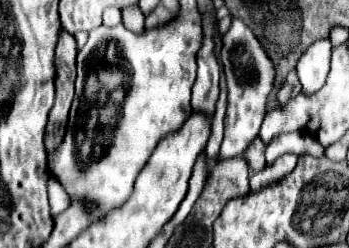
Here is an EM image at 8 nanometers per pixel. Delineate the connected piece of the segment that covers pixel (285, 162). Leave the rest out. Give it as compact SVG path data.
M283 155L273 165L267 165L263 171L251 177L251 191L261 191L265 187L279 183L279 179L283 179L287 173L293 171L295 163L297 163L297 155Z

